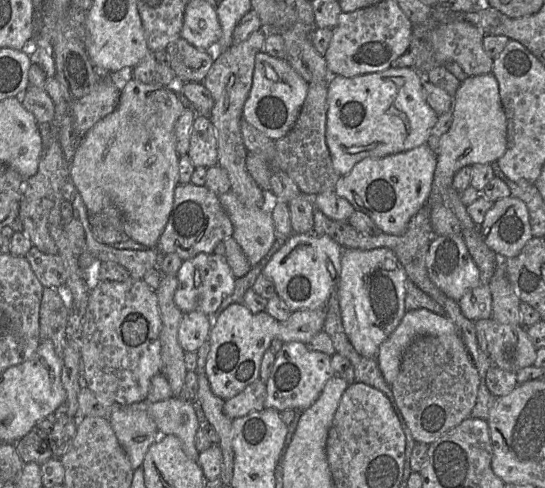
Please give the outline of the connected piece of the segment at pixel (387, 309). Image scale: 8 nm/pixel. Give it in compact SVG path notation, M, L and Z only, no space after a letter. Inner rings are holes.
M343 248L337 285L339 307L346 335L360 355L377 358L380 345L399 325L406 312L407 279L405 268L389 248Z

